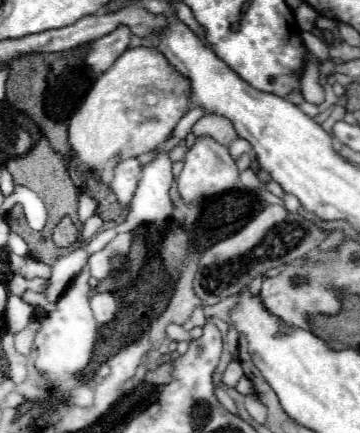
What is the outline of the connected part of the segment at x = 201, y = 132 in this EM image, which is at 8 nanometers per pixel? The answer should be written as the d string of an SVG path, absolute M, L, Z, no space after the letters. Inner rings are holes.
M205 114L195 126L193 126L195 136L213 136L221 144L231 144L237 138L237 132L231 124L231 120L225 120L225 116L217 114Z

